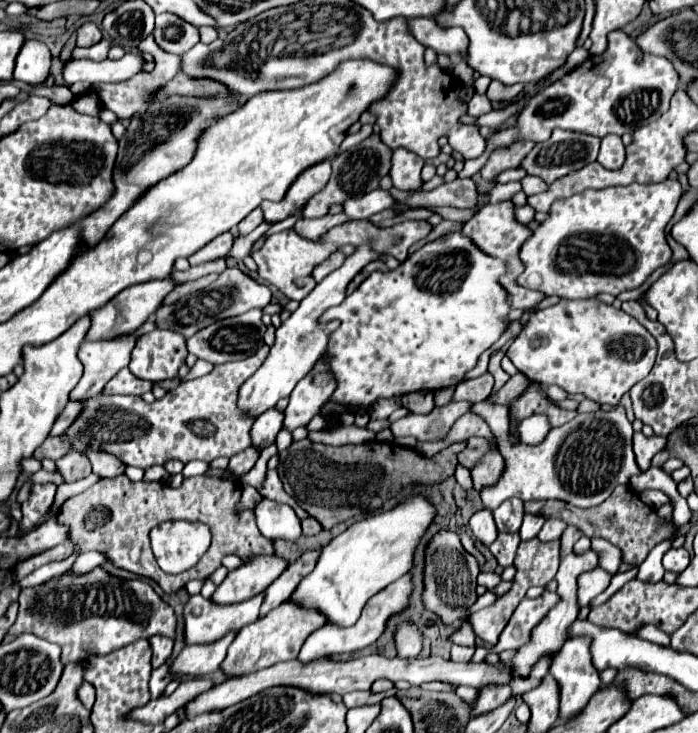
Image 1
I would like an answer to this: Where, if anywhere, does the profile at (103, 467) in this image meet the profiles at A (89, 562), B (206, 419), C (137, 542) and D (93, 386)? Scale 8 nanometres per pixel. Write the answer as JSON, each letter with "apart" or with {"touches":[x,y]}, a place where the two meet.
{"A":"apart","B":{"touches":[109,453]},"C":{"touches":[112,476]},"D":"apart"}

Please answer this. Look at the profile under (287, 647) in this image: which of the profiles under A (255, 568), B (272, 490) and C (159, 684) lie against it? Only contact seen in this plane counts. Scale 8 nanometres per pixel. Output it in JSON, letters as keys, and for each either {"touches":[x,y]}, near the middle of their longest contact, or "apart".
{"A":"apart","B":"apart","C":"apart"}

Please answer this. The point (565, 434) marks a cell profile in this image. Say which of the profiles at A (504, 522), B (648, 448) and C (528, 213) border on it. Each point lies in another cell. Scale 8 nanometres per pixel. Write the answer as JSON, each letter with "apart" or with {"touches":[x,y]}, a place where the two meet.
{"A":{"touches":[508,498]},"B":{"touches":[634,453]},"C":"apart"}

